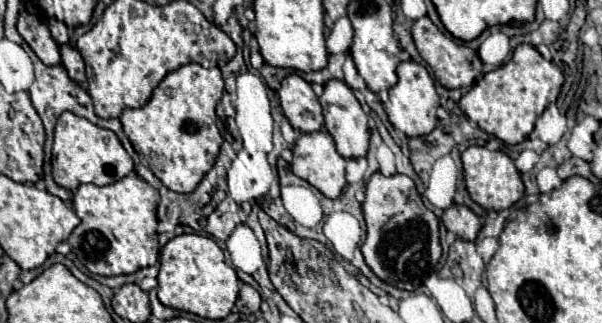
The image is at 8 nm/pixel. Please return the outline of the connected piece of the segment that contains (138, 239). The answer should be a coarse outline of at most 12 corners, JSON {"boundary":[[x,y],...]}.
{"boundary":[[82,184],[68,238],[92,274],[154,266],[158,190]]}

